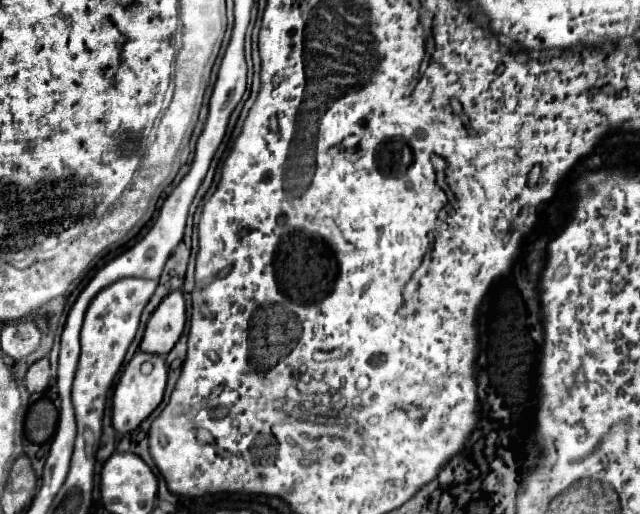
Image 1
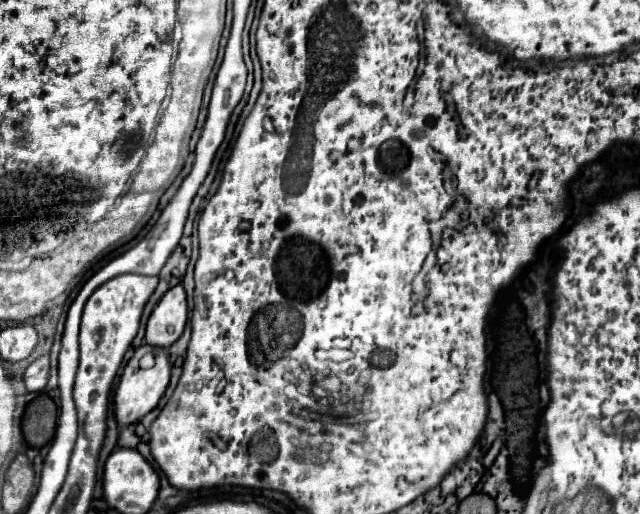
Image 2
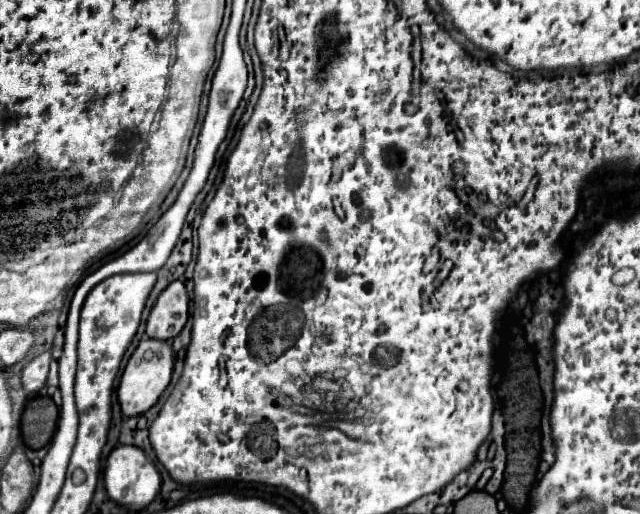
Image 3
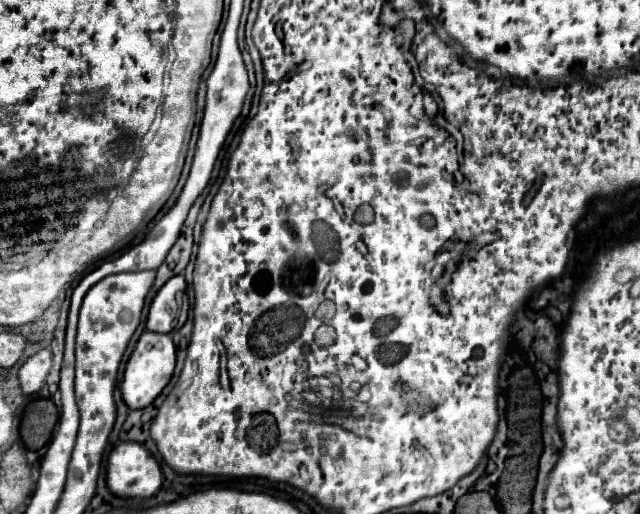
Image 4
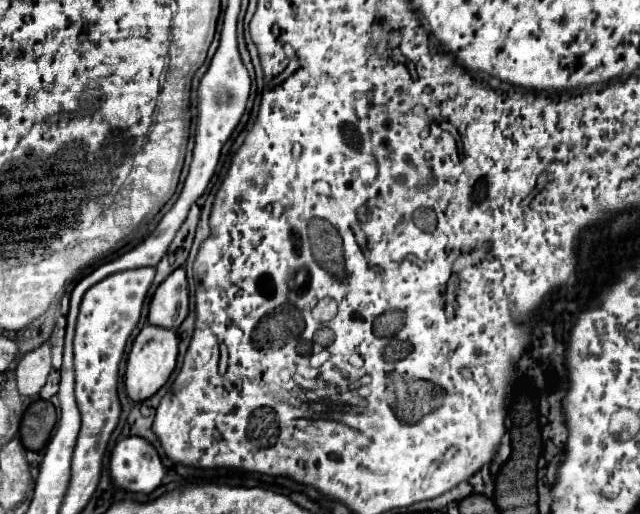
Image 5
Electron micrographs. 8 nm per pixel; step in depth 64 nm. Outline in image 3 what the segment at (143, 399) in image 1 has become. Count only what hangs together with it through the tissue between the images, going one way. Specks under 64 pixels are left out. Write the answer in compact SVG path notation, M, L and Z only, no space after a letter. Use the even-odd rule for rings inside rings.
M144 336L140 340L138 348L134 350L134 354L130 356L130 360L128 360L126 368L124 368L124 374L122 374L120 386L118 386L118 400L120 400L124 416L142 414L142 412L150 410L158 402L160 394L170 384L172 366L174 366L174 350L172 350L168 340L156 340L156 338L148 338L148 336ZM146 352L152 352L150 360L144 358Z

